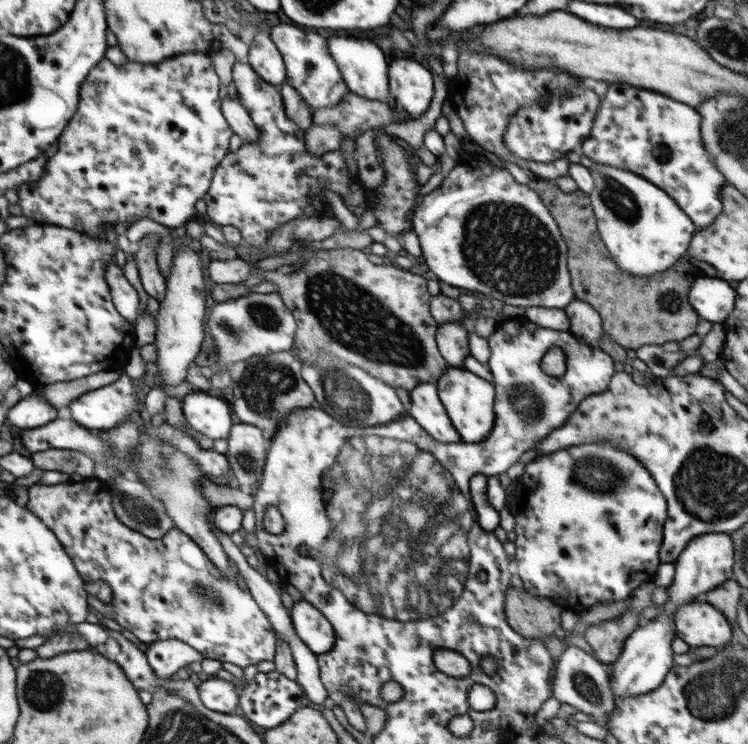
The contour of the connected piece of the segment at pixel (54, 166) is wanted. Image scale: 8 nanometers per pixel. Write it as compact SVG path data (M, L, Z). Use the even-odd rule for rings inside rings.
M207 53L182 54L176 56L176 58L168 58L162 60L162 62L148 64L129 60L124 66L118 66L116 63L104 58L90 72L82 86L80 104L74 116L70 119L68 128L65 129L65 132L62 132L61 138L56 143L58 154L54 154L49 158L47 174L40 181L29 183L17 190L22 216L35 220L40 224L50 223L50 225L77 230L94 238L104 237L105 232L114 229L117 224L129 222L129 220L133 220L131 224L134 224L136 221L144 219L144 217L152 219L168 229L185 226L190 222L192 216L196 214L195 202L206 196L217 166L224 161L227 153L230 154L230 138L232 138L233 130L222 114L220 92L218 90L220 90L220 80L216 70L214 70L212 56Z

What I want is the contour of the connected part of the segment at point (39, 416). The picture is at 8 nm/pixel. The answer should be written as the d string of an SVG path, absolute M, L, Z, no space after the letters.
M32 394L20 399L6 414L6 421L14 427L24 429L39 428L46 422L53 422L58 417L56 408L40 400L40 396Z

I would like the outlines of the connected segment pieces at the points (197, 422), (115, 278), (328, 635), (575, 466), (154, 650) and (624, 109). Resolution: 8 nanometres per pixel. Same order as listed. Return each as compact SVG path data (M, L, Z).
M194 390L181 402L187 423L212 440L227 440L232 429L232 408L229 399L215 393Z
M110 262L108 268L108 284L112 292L113 302L117 311L132 325L136 326L138 310L140 304L136 288L128 282L123 273L123 269L114 262Z
M300 599L294 603L291 613L295 632L314 654L322 655L333 648L335 644L333 627L318 608Z
M590 442L572 446L566 450L558 450L552 454L538 455L532 462L526 464L525 472L520 480L522 488L522 504L517 522L512 534L512 540L516 546L514 557L517 563L518 576L522 579L523 588L531 595L537 597L548 597L560 603L563 607L580 611L586 611L594 608L594 605L602 605L610 601L624 601L631 599L635 588L638 588L642 582L652 582L656 576L658 566L661 564L659 557L660 547L663 541L664 524L667 519L667 502L661 490L658 488L654 478L650 476L649 470L638 462L638 458L626 454L624 450L618 450L618 446L608 444L608 442Z
M162 640L146 645L148 646L148 650L146 650L145 656L147 657L148 665L153 668L154 672L156 672L156 676L158 676L160 680L170 678L172 674L176 674L180 668L188 666L193 662L202 662L204 659L204 656L200 655L192 646L180 640Z
M609 83L606 98L600 101L598 113L594 117L590 136L586 137L579 152L594 163L613 166L618 170L628 170L653 183L677 202L677 206L697 229L706 228L722 213L720 193L722 188L727 186L727 181L706 151L700 124L702 124L700 113L684 102L678 102L656 90L632 86L630 83Z

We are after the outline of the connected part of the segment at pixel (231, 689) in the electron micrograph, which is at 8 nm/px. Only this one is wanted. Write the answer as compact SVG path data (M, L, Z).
M218 676L202 677L202 684L197 687L202 704L213 711L234 713L239 705L239 693L232 682Z

